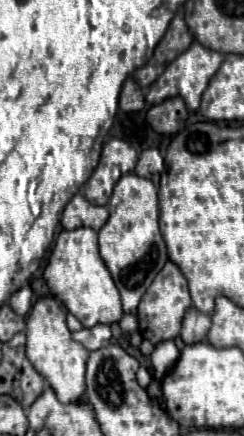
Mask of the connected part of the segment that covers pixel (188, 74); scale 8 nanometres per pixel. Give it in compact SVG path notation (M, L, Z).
M192 42L190 48L180 54L174 62L168 64L168 68L158 76L158 80L148 88L148 94L146 94L146 102L152 106L152 104L158 104L162 102L164 98L172 98L172 96L182 96L188 110L196 110L200 106L200 96L202 92L206 90L210 78L216 74L218 66L222 64L222 54L216 52L216 50L210 50L206 46L202 46L200 42Z

